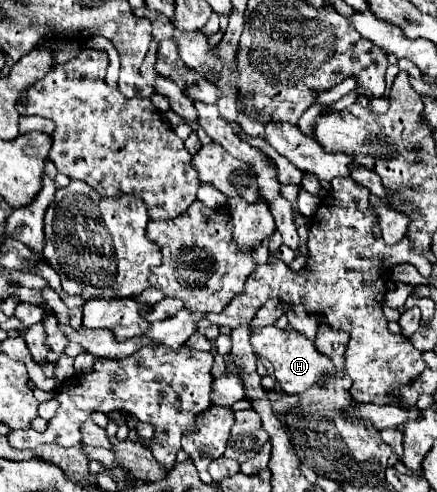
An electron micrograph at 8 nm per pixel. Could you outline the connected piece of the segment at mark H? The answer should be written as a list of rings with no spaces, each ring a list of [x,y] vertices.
[[[268,325],[268,327],[260,327],[260,329],[252,329],[250,343],[252,343],[256,355],[266,357],[274,365],[274,379],[282,387],[282,391],[288,395],[298,395],[298,393],[314,387],[322,379],[324,373],[334,369],[332,361],[328,357],[324,357],[322,353],[318,353],[314,349],[314,343],[310,339],[302,337],[302,333],[298,333],[298,331],[284,331],[284,329],[276,329],[276,327]]]

